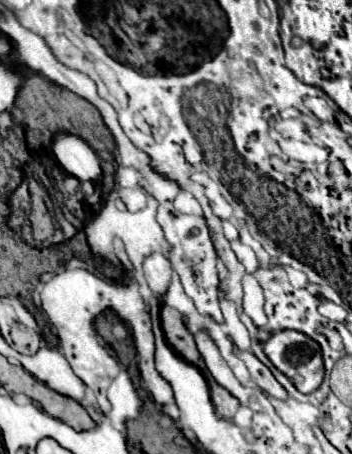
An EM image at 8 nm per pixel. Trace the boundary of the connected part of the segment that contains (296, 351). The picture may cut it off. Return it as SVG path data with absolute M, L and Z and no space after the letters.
M297 330L271 334L263 346L267 358L295 384L303 394L315 392L325 376L321 348L315 340Z

